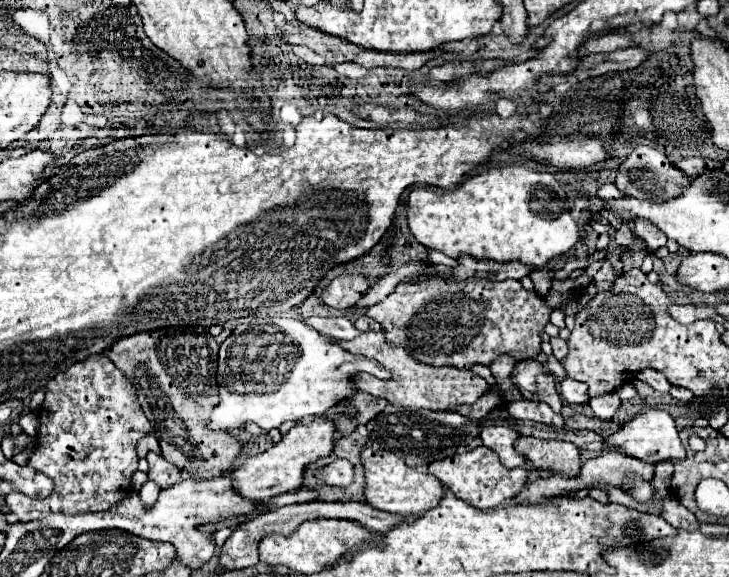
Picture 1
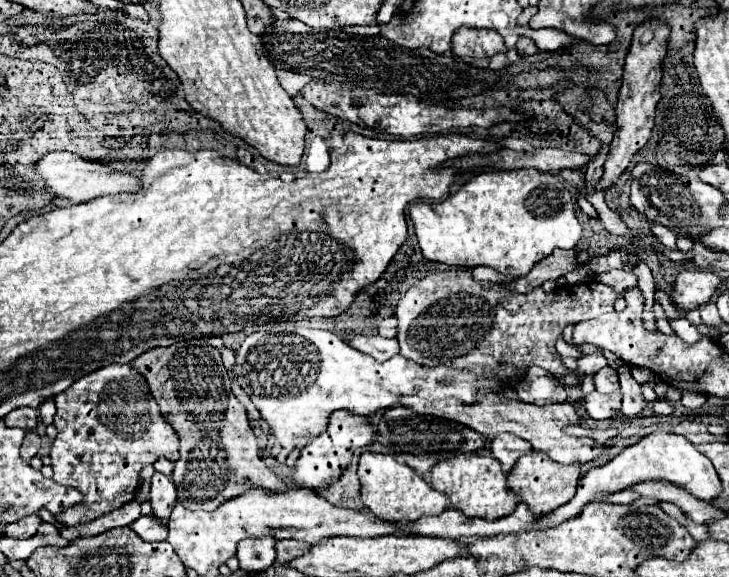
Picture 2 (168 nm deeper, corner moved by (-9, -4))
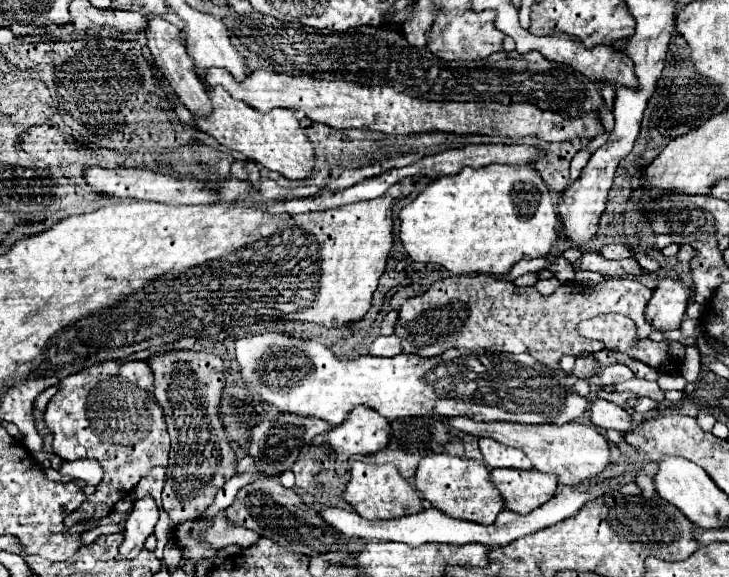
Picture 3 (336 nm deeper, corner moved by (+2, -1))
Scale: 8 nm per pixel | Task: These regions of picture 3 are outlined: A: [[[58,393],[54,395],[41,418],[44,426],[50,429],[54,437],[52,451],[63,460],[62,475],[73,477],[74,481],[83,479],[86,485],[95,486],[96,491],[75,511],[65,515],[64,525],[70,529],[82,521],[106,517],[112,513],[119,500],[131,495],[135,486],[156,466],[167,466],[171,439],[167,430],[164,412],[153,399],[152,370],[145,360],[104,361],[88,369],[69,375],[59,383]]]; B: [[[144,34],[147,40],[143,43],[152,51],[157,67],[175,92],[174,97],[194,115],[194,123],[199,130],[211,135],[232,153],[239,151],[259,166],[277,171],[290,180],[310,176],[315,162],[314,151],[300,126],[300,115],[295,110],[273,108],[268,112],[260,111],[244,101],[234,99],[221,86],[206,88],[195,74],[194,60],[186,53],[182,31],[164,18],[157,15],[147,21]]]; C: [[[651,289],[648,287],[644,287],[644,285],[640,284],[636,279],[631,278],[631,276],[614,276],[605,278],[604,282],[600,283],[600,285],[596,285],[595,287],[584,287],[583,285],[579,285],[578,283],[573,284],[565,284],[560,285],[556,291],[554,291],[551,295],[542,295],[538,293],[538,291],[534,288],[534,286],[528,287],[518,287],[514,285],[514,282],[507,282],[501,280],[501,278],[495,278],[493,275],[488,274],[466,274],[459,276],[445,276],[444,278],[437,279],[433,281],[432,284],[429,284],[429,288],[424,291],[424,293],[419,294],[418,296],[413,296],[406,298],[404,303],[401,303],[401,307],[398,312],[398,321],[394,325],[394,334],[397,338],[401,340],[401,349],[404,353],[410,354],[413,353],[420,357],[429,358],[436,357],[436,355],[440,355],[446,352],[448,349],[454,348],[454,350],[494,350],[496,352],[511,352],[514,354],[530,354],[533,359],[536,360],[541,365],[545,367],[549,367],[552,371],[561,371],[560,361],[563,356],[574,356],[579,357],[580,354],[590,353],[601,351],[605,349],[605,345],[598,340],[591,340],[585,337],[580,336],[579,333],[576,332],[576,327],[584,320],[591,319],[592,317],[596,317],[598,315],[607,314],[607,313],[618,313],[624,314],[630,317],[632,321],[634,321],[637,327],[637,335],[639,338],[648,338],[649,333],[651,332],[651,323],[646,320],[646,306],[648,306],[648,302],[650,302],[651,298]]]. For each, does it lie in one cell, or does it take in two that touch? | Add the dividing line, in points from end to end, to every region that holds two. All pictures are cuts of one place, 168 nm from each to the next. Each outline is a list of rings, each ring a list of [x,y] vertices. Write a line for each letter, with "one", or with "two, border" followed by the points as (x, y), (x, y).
A: two, border (63, 461), (81, 458), (94, 459), (102, 469), (102, 478), (98, 484), (94, 485)
B: two, border (206, 88), (206, 94), (211, 103), (211, 110), (207, 114), (193, 114)
C: one

